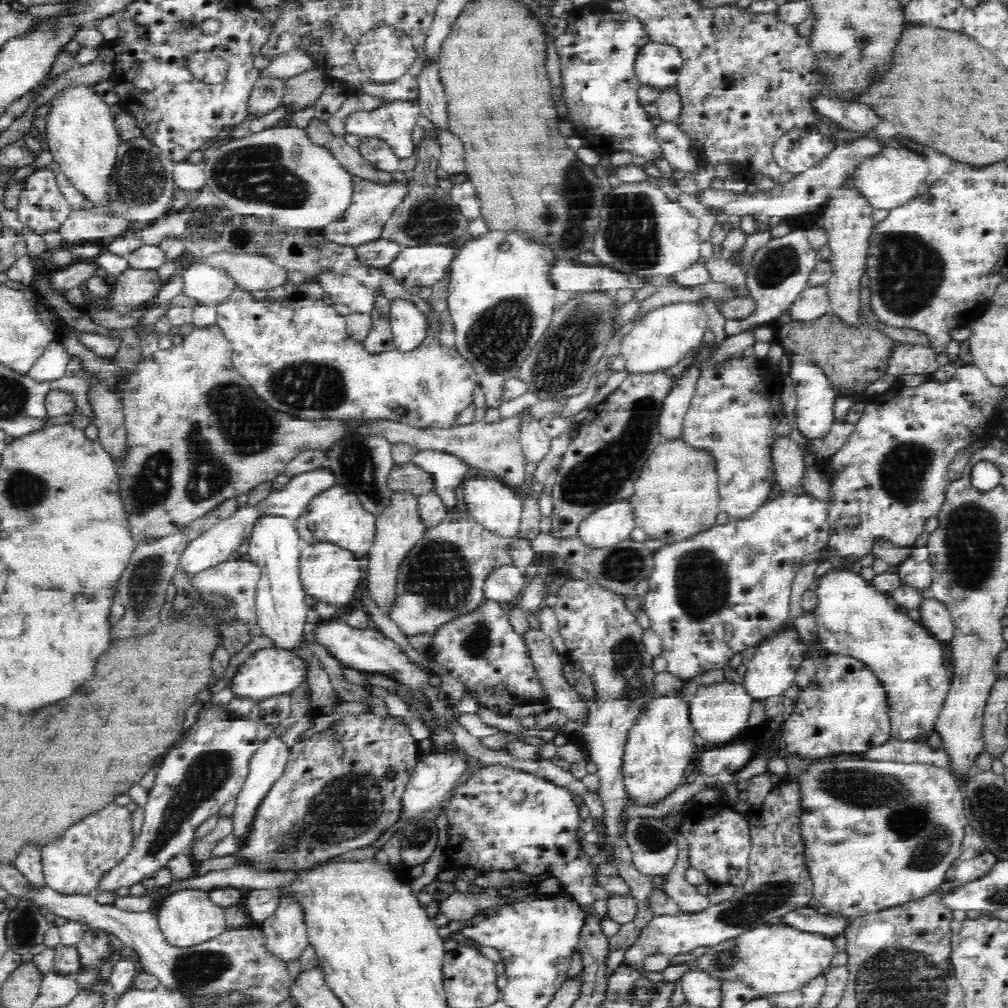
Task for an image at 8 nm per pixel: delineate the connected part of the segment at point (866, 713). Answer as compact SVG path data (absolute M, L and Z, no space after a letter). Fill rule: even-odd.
M827 651L793 704L783 738L786 749L802 758L866 753L892 739L886 691L878 675L858 658Z

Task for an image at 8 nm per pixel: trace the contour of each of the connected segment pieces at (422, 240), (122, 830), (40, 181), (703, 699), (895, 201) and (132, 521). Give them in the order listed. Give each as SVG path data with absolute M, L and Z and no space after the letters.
M436 128L434 132L426 130L422 134L420 146L415 150L416 166L410 172L412 174L410 192L382 225L379 239L396 242L401 247L448 244L452 236L460 238L467 232L467 218L461 214L458 205L448 198L438 184L436 170L439 168L440 152L442 152L442 146L440 146Z
M116 802L70 824L62 834L42 846L44 884L62 894L88 894L98 879L130 854L134 842L132 812Z
M50 168L36 170L22 188L16 208L20 222L30 225L41 235L56 231L70 208L56 178Z
M728 681L702 685L696 696L689 702L691 722L698 733L706 740L707 746L721 746L750 734L749 715L753 698L743 684Z
M896 144L884 147L880 152L867 157L861 162L856 178L860 189L870 199L874 208L890 210L907 203L918 194L918 186L926 181L926 177L930 174L928 159L924 154L912 152L912 149L901 148Z
M217 325L194 328L181 344L140 357L123 387L126 438L123 451L113 457L130 540L137 545L156 542L182 532L232 495L248 493L257 484L274 481L286 463L301 450L324 449L343 431L340 419L310 420L278 411L262 400L236 371L230 343Z

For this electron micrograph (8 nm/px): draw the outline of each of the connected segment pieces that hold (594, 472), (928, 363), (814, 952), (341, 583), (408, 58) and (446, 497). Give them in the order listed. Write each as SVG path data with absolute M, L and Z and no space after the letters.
M662 370L649 373L632 373L627 376L618 389L612 391L595 410L580 420L578 430L572 437L569 447L563 454L560 466L556 470L556 481L550 499L553 502L551 515L551 535L557 540L574 538L579 529L579 524L594 512L616 501L626 500L632 496L634 485L644 461L651 455L652 449L661 439L660 429L657 425L662 399L668 390L674 386L672 380L666 378Z
M900 343L892 354L888 373L894 376L924 374L924 376L932 377L938 370L940 370L938 352L932 347Z
M773 923L753 927L708 947L707 952L693 964L700 965L720 980L742 979L762 994L782 994L802 988L810 980L824 975L836 953L834 939Z
M329 540L300 542L299 574L306 595L341 608L349 604L362 576L359 559L354 553Z
M388 25L362 33L353 53L364 77L375 84L388 84L398 80L410 70L416 56L412 39L406 32Z
M417 449L409 460L431 476L433 489L452 511L456 506L455 490L464 480L468 466L460 457L436 449Z

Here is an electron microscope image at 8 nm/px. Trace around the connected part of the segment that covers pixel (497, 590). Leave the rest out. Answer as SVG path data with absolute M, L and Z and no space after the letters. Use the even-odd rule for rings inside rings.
M504 566L492 572L485 584L485 600L500 604L517 605L521 600L525 585L525 573L518 567Z

